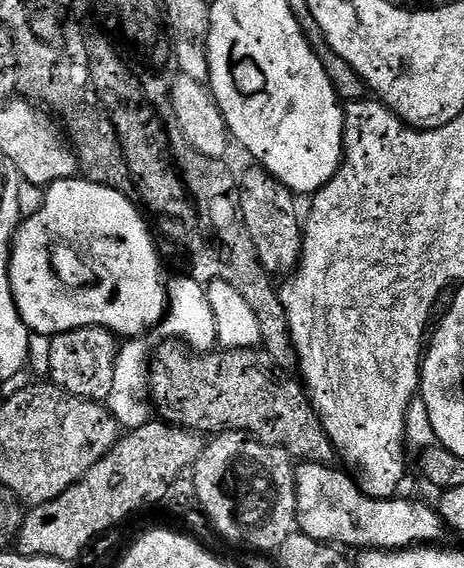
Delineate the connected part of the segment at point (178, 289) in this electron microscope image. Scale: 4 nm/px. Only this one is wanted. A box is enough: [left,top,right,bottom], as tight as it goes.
[105,276,217,431]

